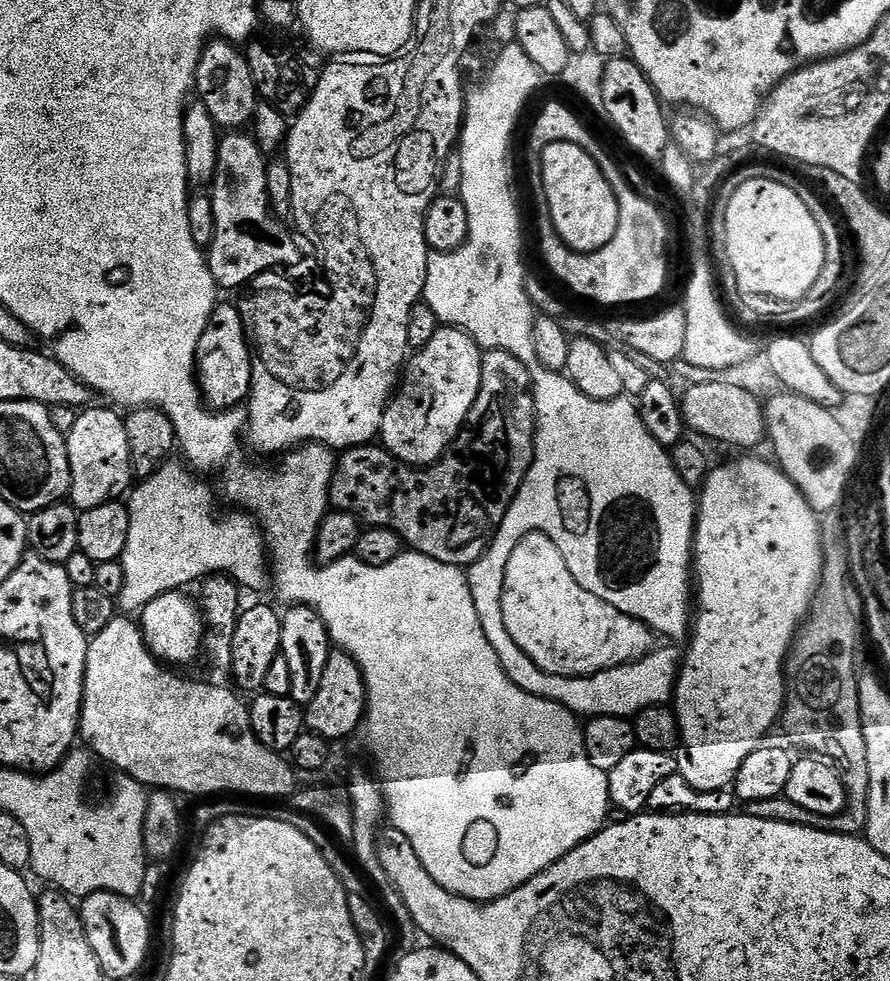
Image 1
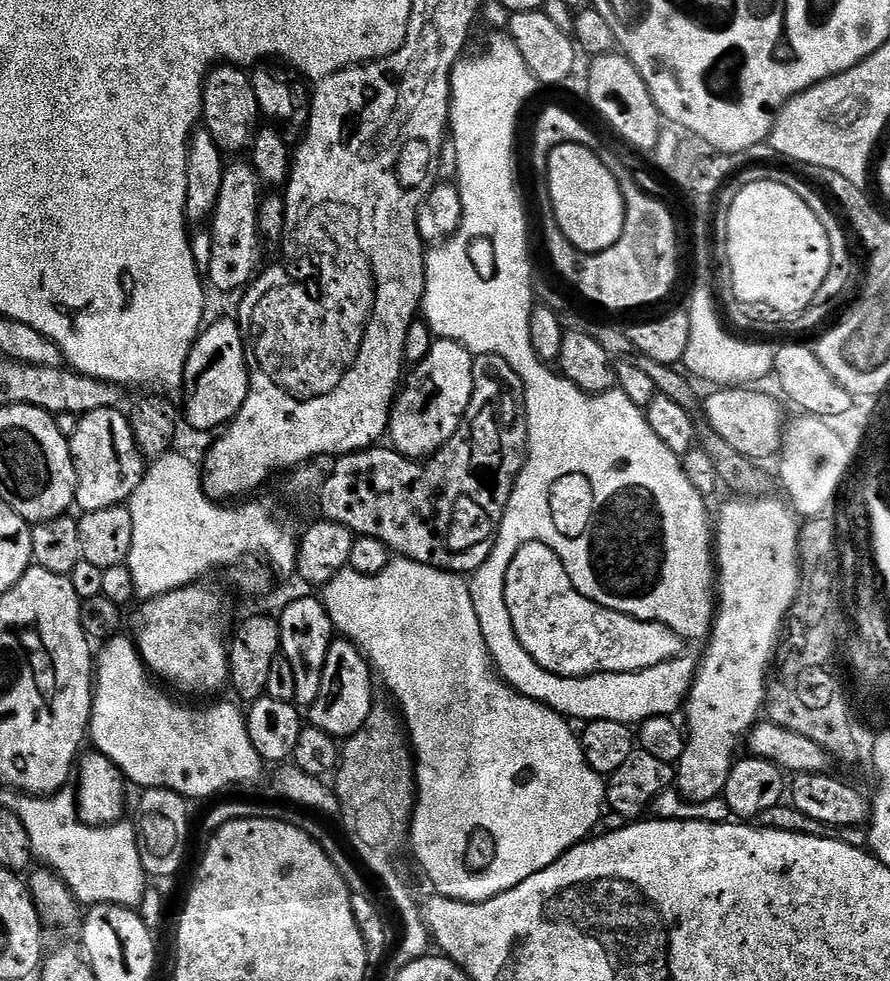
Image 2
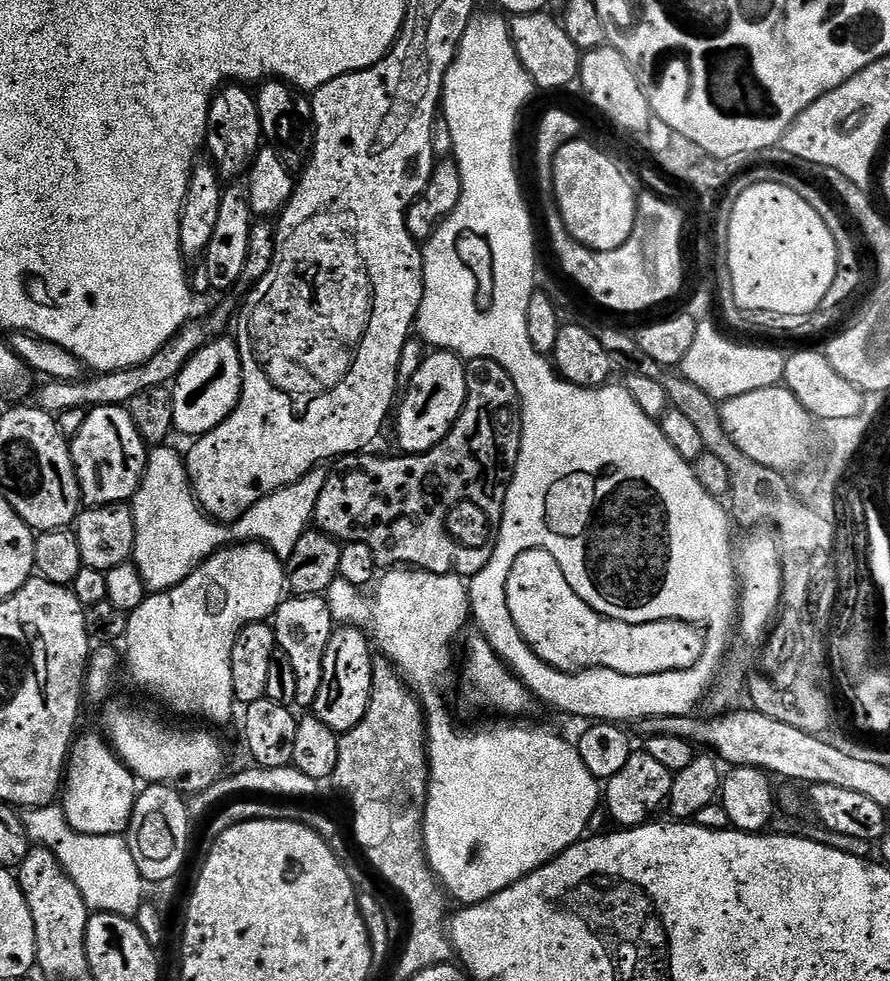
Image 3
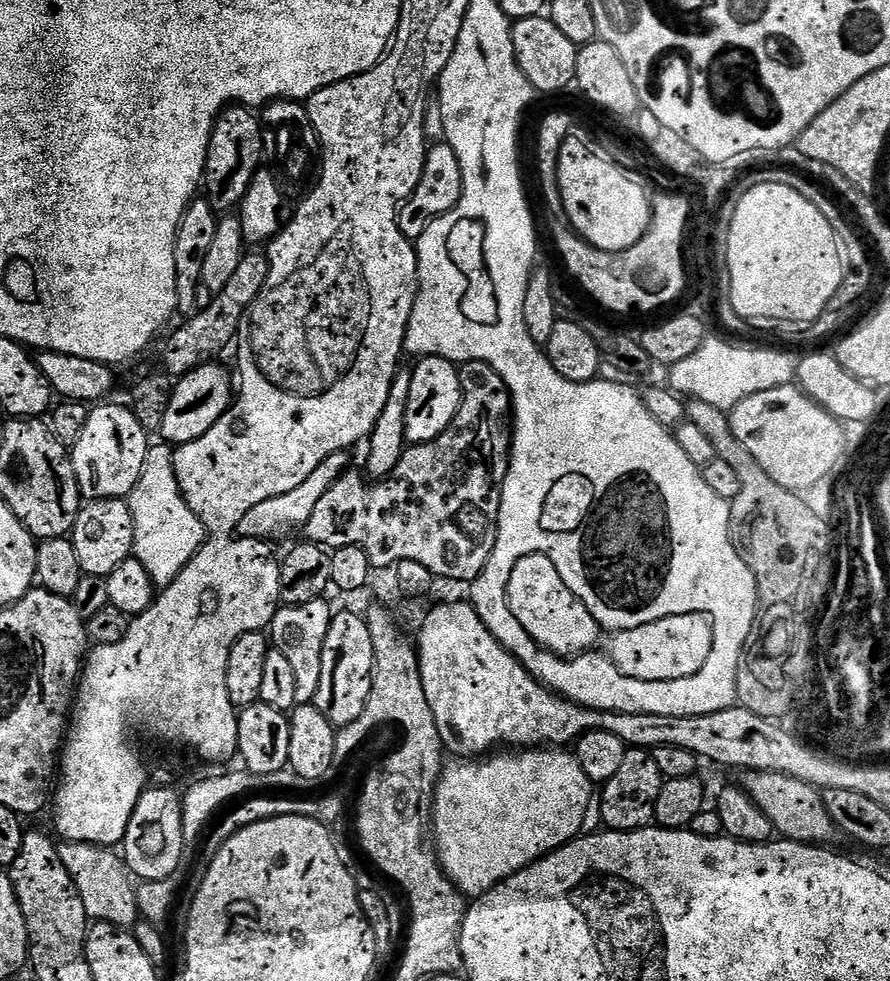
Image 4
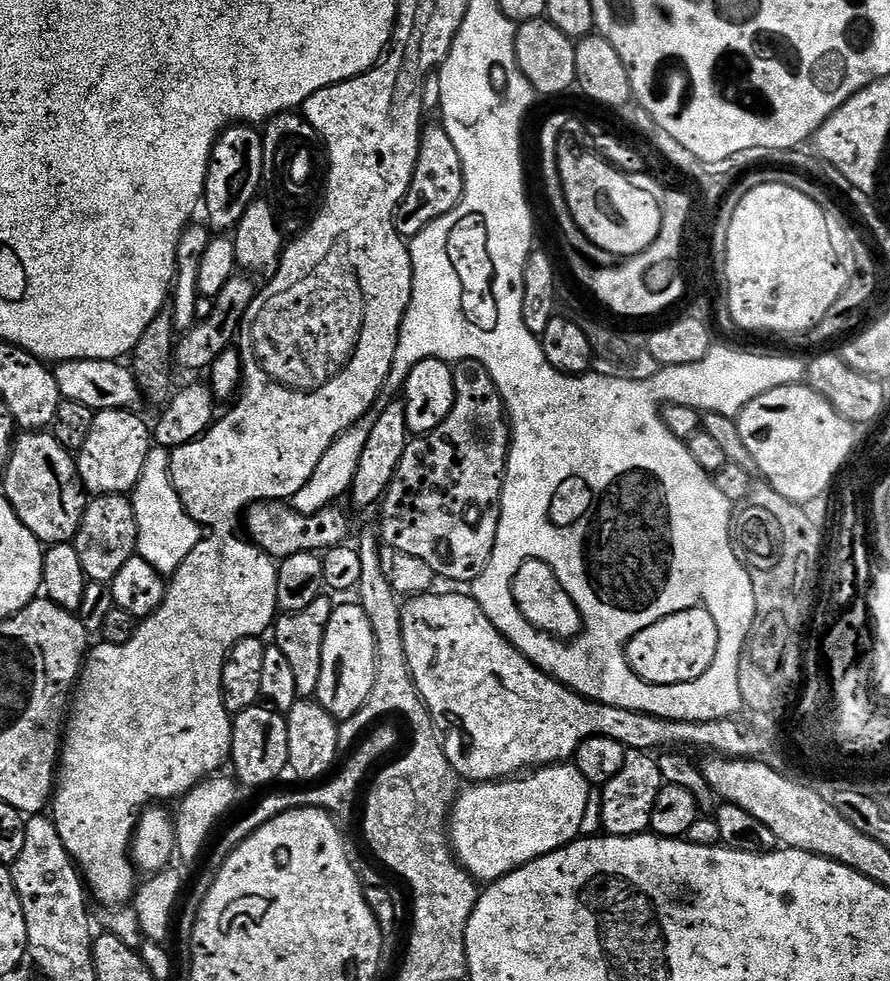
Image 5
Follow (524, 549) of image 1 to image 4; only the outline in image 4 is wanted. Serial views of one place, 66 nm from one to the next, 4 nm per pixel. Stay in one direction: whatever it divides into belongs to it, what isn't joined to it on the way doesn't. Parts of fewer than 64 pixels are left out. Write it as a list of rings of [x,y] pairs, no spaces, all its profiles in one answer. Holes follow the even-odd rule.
[[[527,555],[526,558],[518,560],[510,574],[507,598],[515,620],[522,623],[522,628],[540,647],[556,656],[571,659],[591,651],[602,635],[600,624],[580,598],[566,586],[560,568],[554,566],[554,562],[545,555]],[[703,613],[672,615],[632,631],[615,633],[609,657],[627,677],[639,681],[678,681],[702,670],[713,649],[713,630],[709,617]]]

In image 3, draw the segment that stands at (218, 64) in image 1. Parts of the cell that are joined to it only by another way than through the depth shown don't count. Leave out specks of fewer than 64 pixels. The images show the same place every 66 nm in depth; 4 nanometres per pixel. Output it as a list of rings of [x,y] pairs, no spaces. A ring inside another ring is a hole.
[[[229,82],[217,92],[208,111],[208,135],[206,152],[209,152],[211,163],[220,173],[221,181],[236,182],[247,173],[259,154],[262,141],[265,139],[264,127],[258,114],[255,95],[247,87]]]

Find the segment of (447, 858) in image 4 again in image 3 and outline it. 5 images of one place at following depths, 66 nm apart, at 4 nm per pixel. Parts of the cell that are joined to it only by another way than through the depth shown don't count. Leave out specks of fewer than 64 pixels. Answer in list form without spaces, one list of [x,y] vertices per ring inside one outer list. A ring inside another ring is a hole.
[[[400,566],[395,570],[385,572],[388,573],[385,576],[383,573],[375,585],[377,588],[372,600],[367,600],[361,589],[355,588],[350,582],[339,578],[328,587],[326,599],[332,611],[333,621],[344,626],[355,626],[366,630],[367,635],[374,641],[375,647],[379,651],[380,648],[384,651],[381,653],[396,665],[400,675],[408,683],[408,687],[416,693],[424,709],[428,729],[428,800],[424,804],[424,852],[428,856],[428,865],[431,866],[432,873],[453,901],[464,900],[460,902],[465,905],[479,904],[480,901],[488,900],[494,894],[506,890],[510,885],[517,884],[523,876],[528,876],[542,865],[548,864],[558,854],[565,852],[571,844],[577,844],[578,841],[585,839],[586,833],[589,831],[590,818],[602,804],[602,784],[601,781],[594,778],[594,774],[590,774],[590,770],[586,770],[586,762],[582,762],[579,747],[573,741],[571,744],[570,741],[555,736],[548,728],[527,728],[524,722],[500,722],[504,724],[488,724],[485,728],[478,729],[477,732],[456,732],[456,720],[452,717],[447,702],[444,701],[444,692],[440,689],[440,683],[447,678],[448,671],[452,668],[451,644],[459,638],[460,631],[470,624],[470,601],[465,581],[458,576],[439,576],[433,572],[413,570],[408,566]]]

